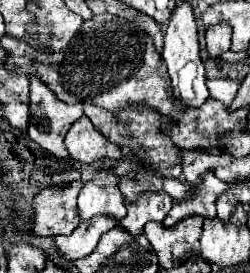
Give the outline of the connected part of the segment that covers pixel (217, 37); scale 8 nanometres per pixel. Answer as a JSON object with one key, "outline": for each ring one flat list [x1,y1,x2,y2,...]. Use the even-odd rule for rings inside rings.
{"outline":[[215,23,215,25,209,25,207,27,207,33,205,33,205,39,207,39,207,51,209,51,209,57,219,57,221,53,229,51,231,49,231,25,227,23]]}

